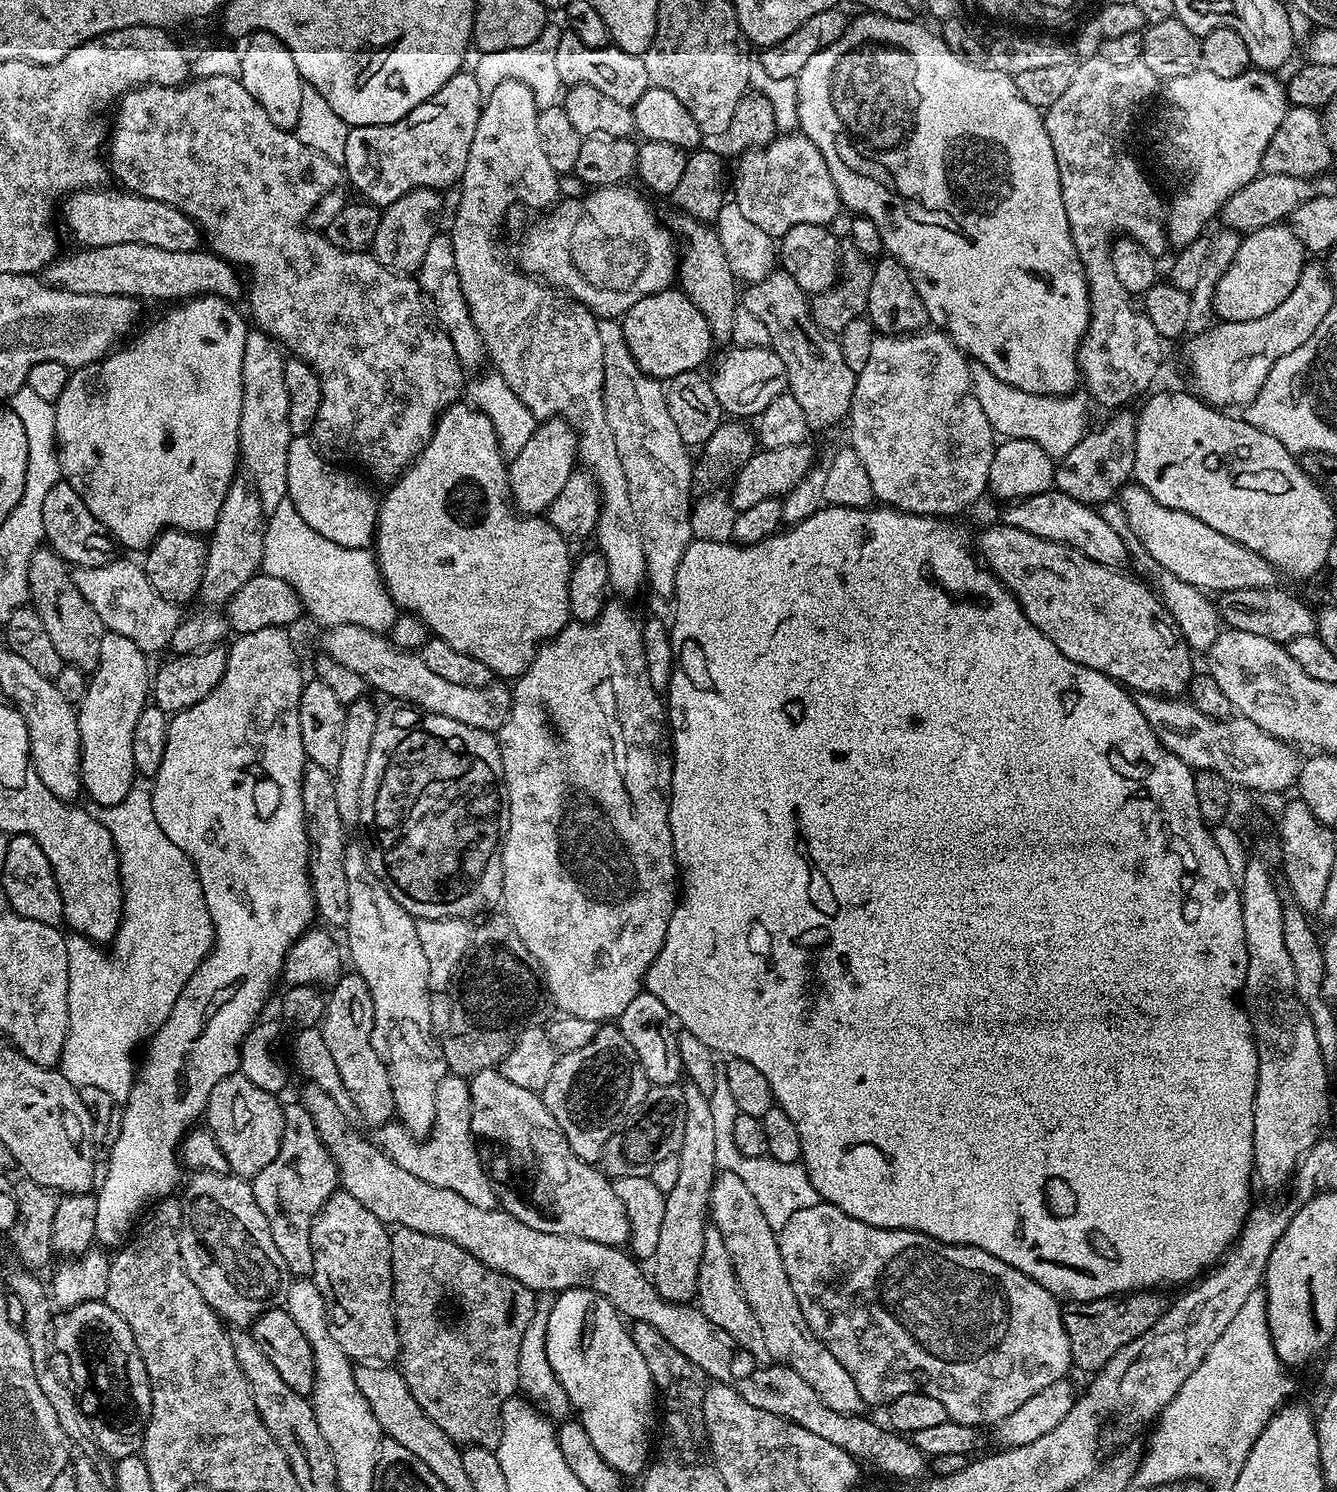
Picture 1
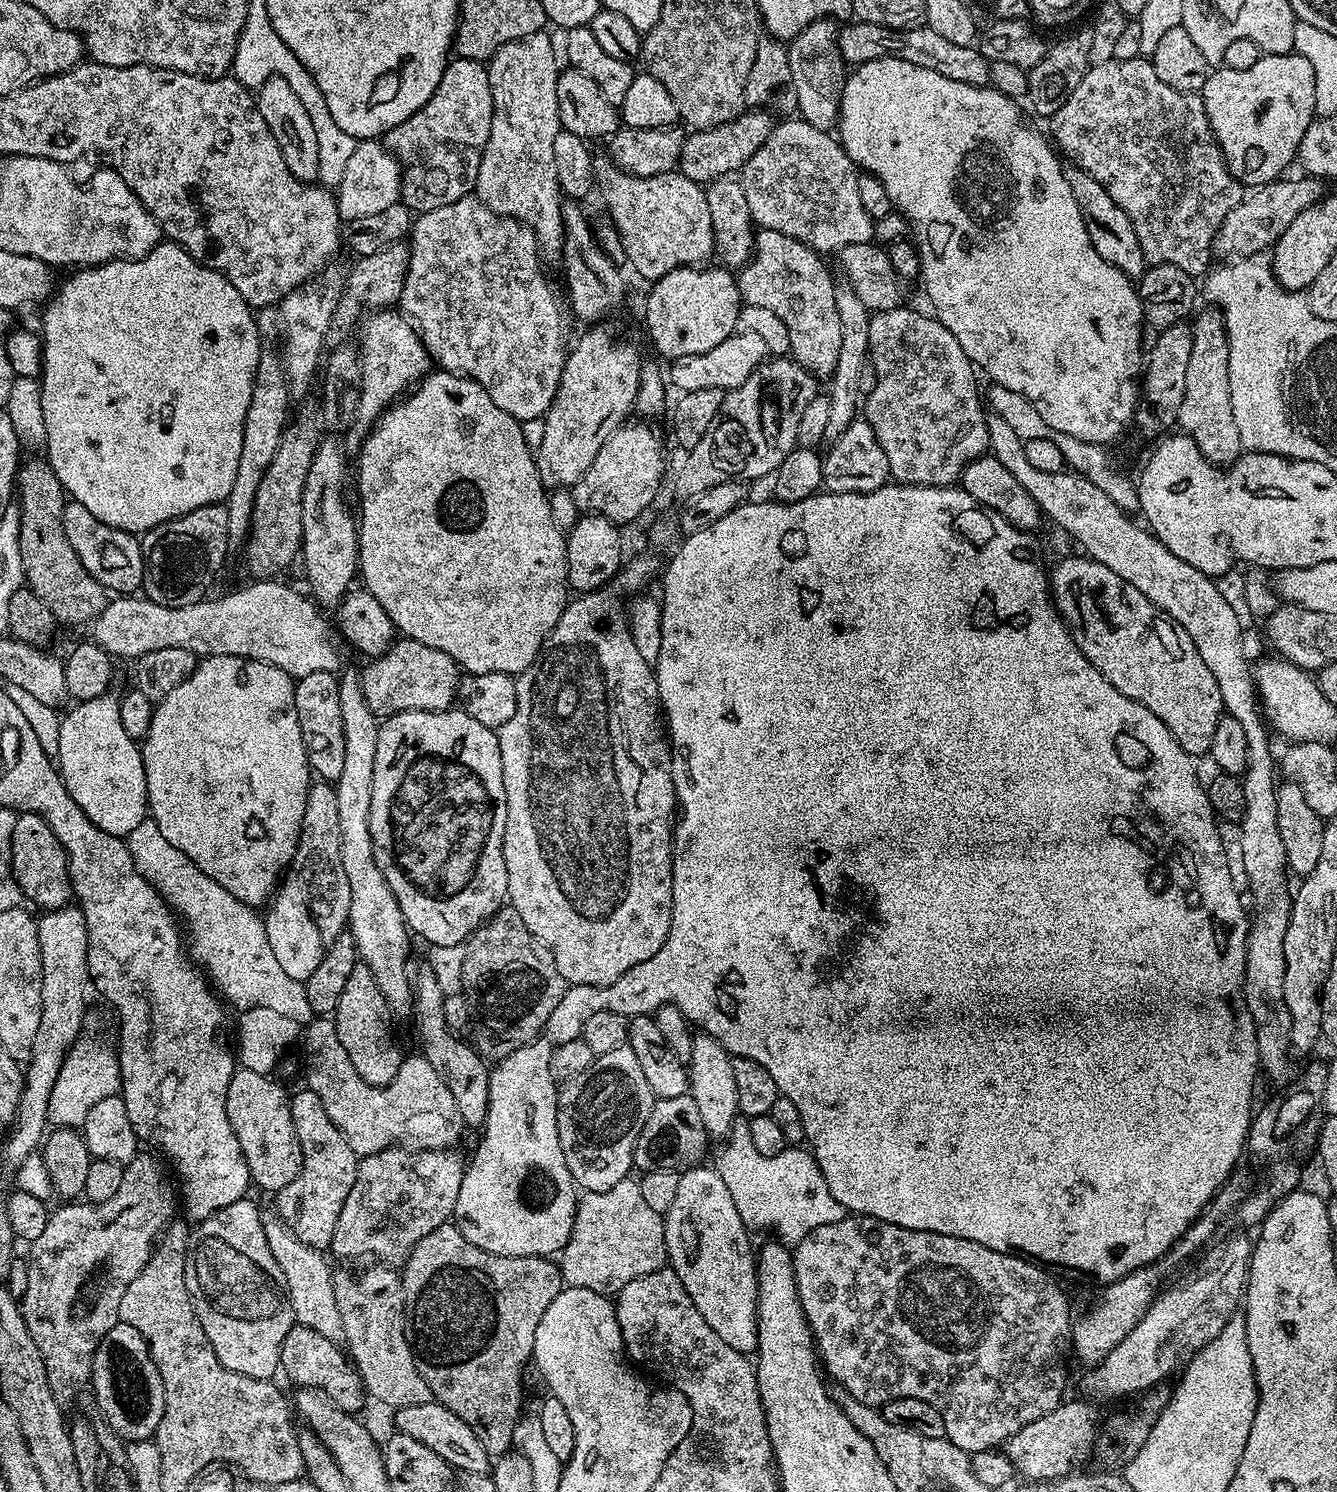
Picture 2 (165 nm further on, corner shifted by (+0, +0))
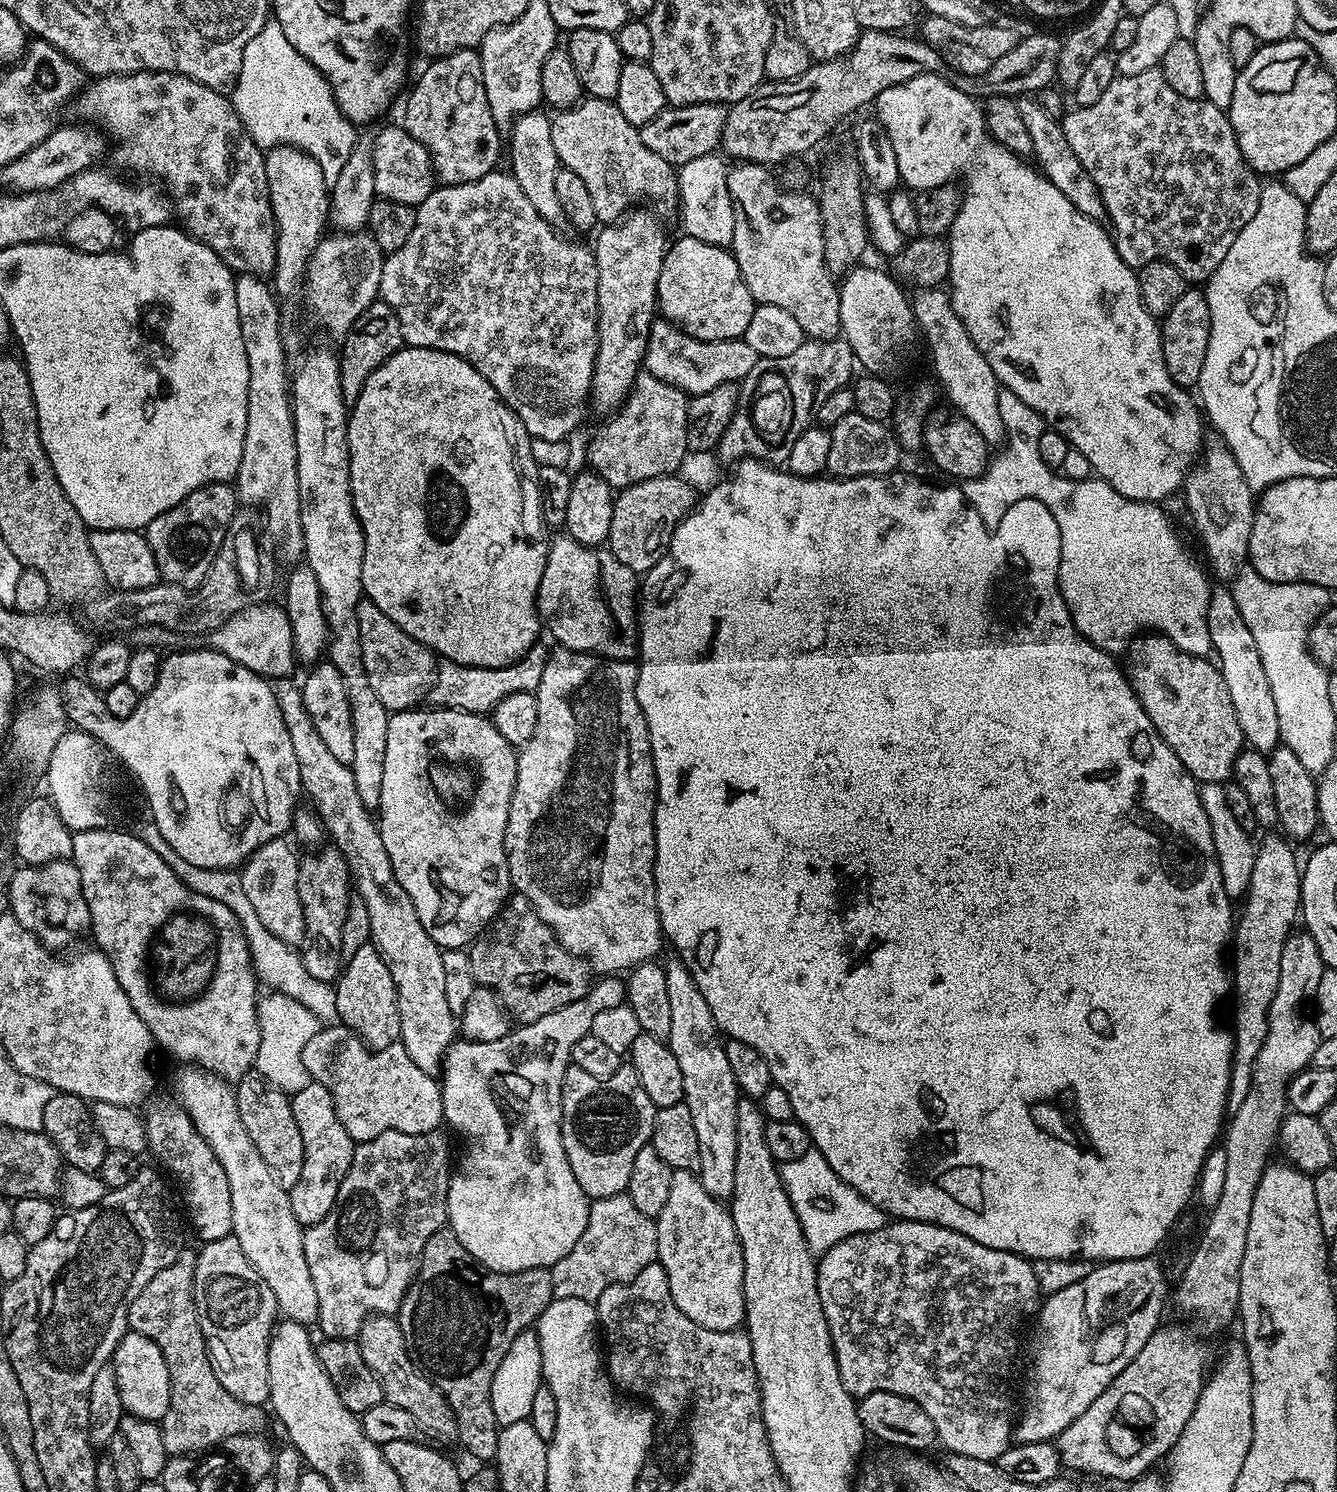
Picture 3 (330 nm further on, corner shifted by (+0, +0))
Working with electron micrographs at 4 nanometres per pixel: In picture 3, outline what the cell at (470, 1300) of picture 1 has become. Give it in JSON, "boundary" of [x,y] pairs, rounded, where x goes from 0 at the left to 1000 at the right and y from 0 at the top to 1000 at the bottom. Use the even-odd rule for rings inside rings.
{"boundary":[[[334,822],[326,826],[316,838],[311,856],[308,857],[298,880],[299,891],[305,907],[314,919],[325,929],[328,929],[328,932],[331,932],[337,945],[340,945],[343,968],[352,975],[357,976],[359,980],[370,979],[375,958],[369,950],[369,942],[366,942],[366,926],[369,926],[369,921],[378,905],[381,905],[381,899],[384,899],[389,893],[396,892],[400,888],[405,878],[411,875],[414,870],[414,862],[411,851],[400,850],[390,853],[366,851],[352,841],[349,835],[343,832],[338,824]]]}

